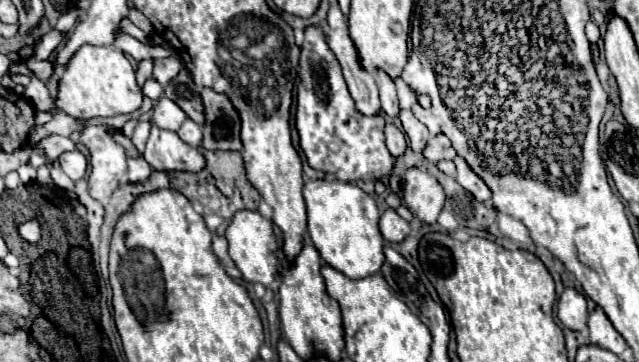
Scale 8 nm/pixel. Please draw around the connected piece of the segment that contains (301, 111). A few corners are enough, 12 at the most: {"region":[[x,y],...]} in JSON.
{"region":[[320,24],[304,28],[294,124],[314,170],[388,176],[384,114],[356,110]]}

